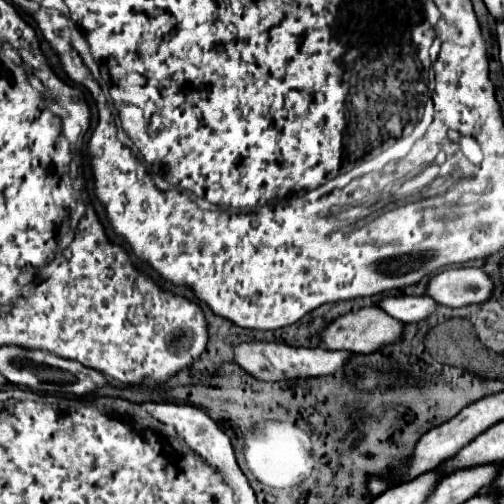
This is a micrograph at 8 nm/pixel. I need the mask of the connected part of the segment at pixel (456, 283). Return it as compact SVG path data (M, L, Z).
M478 267L446 269L434 275L428 283L426 295L434 297L446 307L464 307L472 303L486 303L494 293L492 277Z

